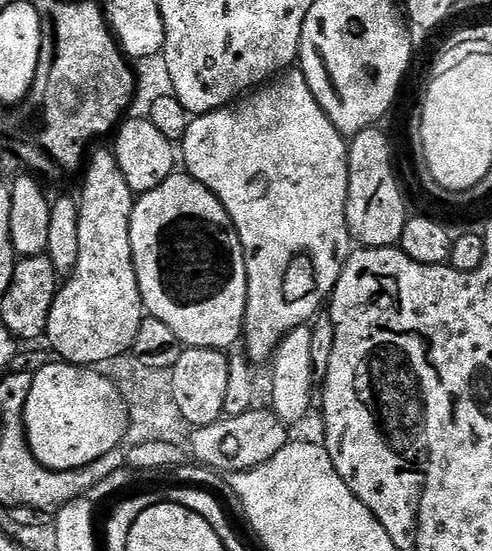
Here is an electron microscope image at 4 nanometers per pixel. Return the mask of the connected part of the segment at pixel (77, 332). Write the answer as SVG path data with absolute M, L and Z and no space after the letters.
M97 147L87 157L86 167L82 172L84 189L78 193L77 264L73 266L67 279L59 285L54 306L50 306L46 322L46 341L48 340L49 344L47 347L53 353L56 351L60 355L57 357L63 363L81 366L103 366L119 355L131 353L134 338L138 338L138 326L142 326L146 315L144 299L138 286L138 274L132 261L130 242L134 193L130 186L126 186L126 178L122 178L122 170L116 161L115 151L111 147L99 148Z

